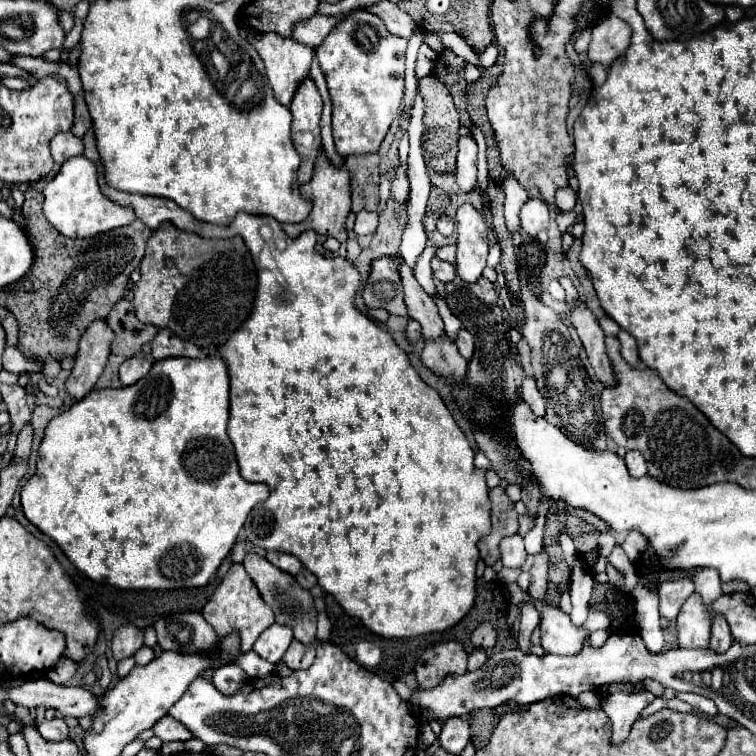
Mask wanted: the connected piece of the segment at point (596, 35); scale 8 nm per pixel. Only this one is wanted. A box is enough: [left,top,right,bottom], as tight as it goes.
[589,14,631,68]

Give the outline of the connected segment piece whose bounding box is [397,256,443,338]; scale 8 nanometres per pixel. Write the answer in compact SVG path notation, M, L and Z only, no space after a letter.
M399 258L399 274L401 274L401 284L403 284L403 294L405 294L405 306L409 318L417 320L423 328L423 338L437 338L443 334L443 320L437 312L435 302L431 296L419 286L419 282L413 276L413 270Z

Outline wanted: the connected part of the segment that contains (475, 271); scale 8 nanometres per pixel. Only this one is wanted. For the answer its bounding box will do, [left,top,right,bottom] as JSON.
[457,204,487,282]

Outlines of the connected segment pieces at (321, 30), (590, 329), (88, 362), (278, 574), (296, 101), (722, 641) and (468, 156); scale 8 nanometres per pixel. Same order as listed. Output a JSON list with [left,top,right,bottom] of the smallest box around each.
[[293,14,343,48],[571,302,615,386],[65,320,113,400],[243,552,317,646],[289,80,323,184],[711,616,733,652],[455,134,477,192]]

